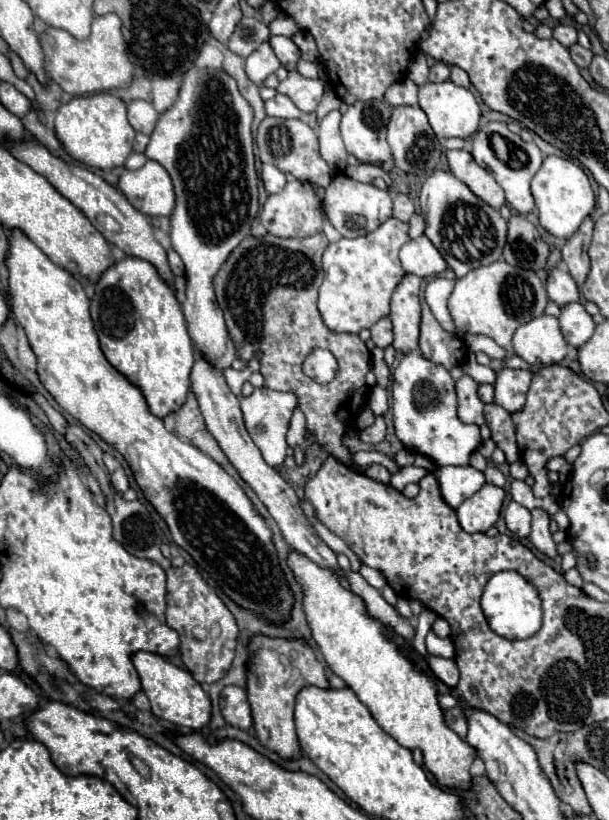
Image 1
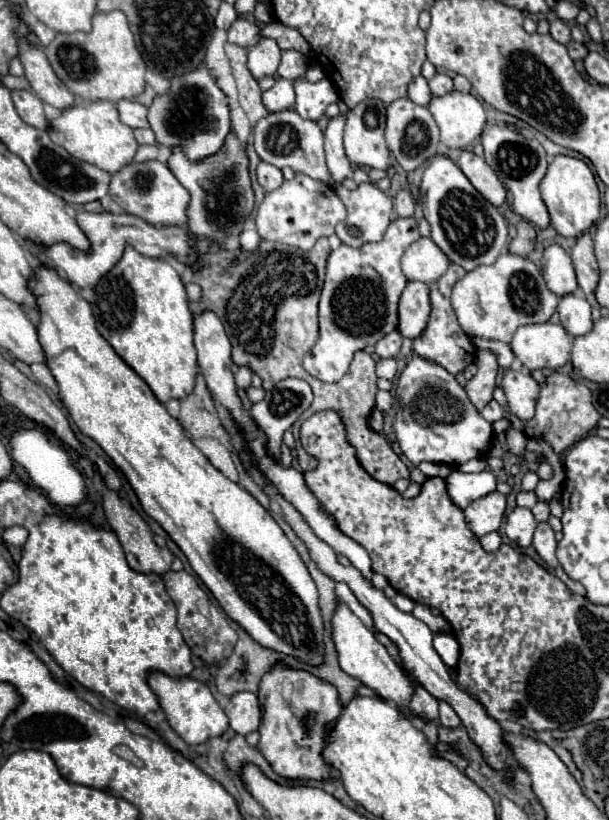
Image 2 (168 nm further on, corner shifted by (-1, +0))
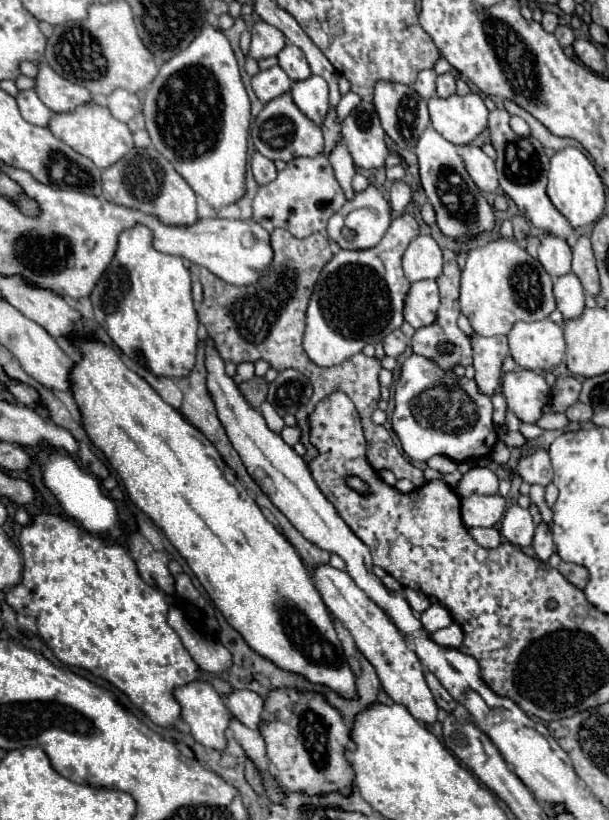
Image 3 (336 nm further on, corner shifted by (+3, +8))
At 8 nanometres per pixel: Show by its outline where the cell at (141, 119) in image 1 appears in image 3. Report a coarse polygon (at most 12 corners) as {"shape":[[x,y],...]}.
{"shape":[[114,90],[106,108],[120,122],[128,122],[140,100],[126,90]]}

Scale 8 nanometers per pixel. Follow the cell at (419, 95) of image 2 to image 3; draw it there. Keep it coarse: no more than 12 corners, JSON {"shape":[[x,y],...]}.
{"shape":[[422,70],[414,90],[422,98],[436,92],[436,72]]}

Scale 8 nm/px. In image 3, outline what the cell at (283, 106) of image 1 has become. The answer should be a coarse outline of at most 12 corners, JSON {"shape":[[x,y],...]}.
{"shape":[[280,66],[252,76],[256,96],[266,104],[290,90]]}

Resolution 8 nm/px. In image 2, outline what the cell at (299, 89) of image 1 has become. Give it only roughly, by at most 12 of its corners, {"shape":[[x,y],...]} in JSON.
{"shape":[[332,80],[294,82],[296,112],[318,120],[326,106],[336,102]]}

